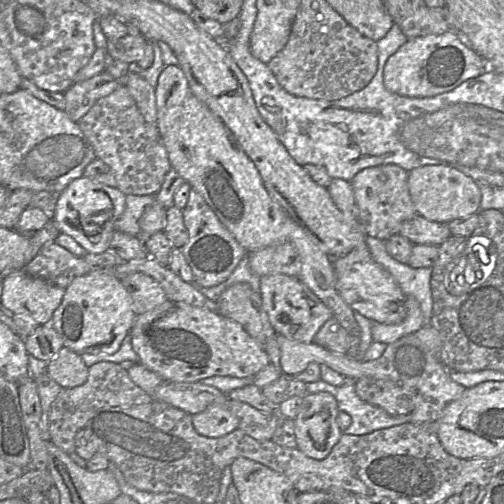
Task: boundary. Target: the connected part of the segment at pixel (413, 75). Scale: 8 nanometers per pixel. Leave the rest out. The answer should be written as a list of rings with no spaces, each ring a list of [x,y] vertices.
[[[448,31],[407,41],[386,61],[383,69],[385,88],[406,97],[432,97],[449,92],[462,82],[487,71],[483,58],[457,33]]]

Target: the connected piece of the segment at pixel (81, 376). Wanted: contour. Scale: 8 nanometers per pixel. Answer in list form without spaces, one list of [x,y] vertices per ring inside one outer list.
[[[62,347],[58,355],[47,363],[46,374],[62,388],[73,388],[86,382],[88,368],[80,354]]]

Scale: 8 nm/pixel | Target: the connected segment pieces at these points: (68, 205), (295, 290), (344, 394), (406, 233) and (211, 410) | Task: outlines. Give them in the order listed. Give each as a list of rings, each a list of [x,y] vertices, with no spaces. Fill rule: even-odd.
[[[81,176],[73,180],[58,196],[51,220],[62,234],[74,238],[88,253],[100,254],[109,250],[115,223],[125,210],[125,197],[117,187]]]
[[[270,274],[260,277],[260,296],[276,334],[311,343],[321,326],[333,317],[331,310],[297,276]]]
[[[347,379],[342,386],[333,386],[319,380],[306,383],[306,389],[308,393],[330,393],[336,399],[339,411],[350,415],[351,424],[343,432],[346,435],[365,435],[410,422],[410,413],[393,416],[384,409],[363,401],[356,393],[355,381]]]
[[[416,215],[401,224],[398,235],[409,239],[413,244],[439,246],[452,234],[448,223],[433,222]]]
[[[212,403],[204,411],[192,415],[196,432],[202,436],[218,438],[239,427],[239,418],[223,403]]]

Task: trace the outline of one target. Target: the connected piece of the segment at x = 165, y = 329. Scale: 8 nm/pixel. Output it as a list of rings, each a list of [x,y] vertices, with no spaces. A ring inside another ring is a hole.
[[[166,299],[158,307],[136,315],[130,338],[139,362],[164,381],[195,383],[213,376],[253,377],[269,364],[265,351],[241,324],[215,310],[185,302]]]

